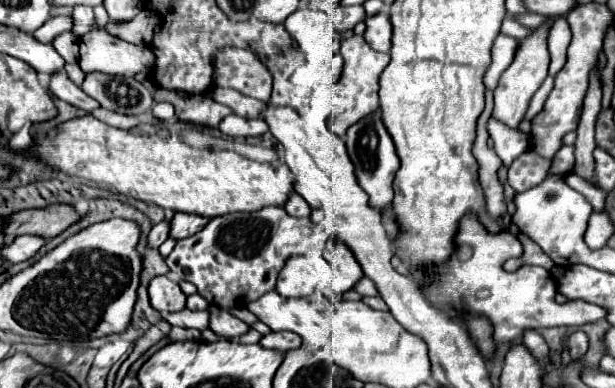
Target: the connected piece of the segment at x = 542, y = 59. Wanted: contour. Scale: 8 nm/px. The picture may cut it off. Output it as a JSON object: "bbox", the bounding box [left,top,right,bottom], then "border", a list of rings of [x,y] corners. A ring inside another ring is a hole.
{"bbox":[492,19,552,129],"border":[[[548,19],[546,25],[538,27],[530,37],[520,41],[520,49],[518,49],[512,65],[508,67],[508,71],[502,73],[500,83],[498,83],[496,91],[494,91],[494,113],[492,113],[492,117],[502,121],[504,125],[508,125],[512,129],[518,129],[520,121],[524,119],[524,115],[528,111],[532,95],[538,91],[538,87],[542,85],[542,81],[548,75],[550,55],[548,55],[548,47],[546,47],[546,37],[548,37],[550,25],[552,25],[552,21]]]}

